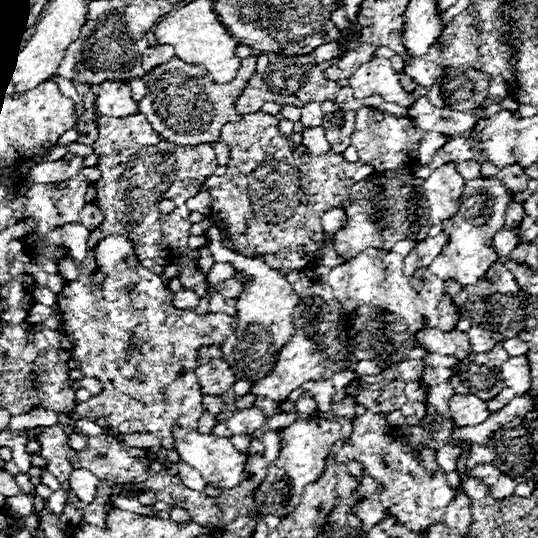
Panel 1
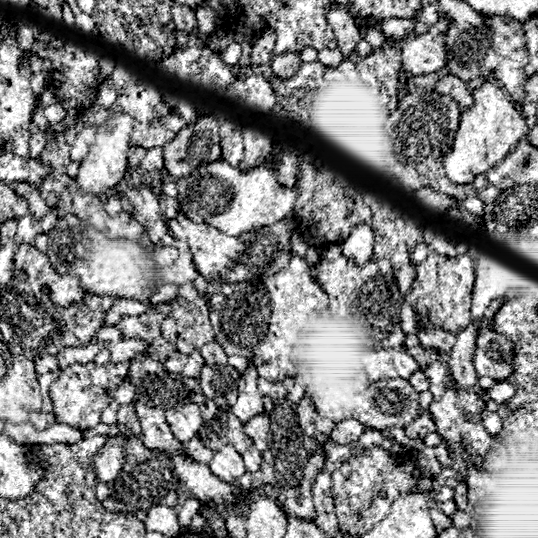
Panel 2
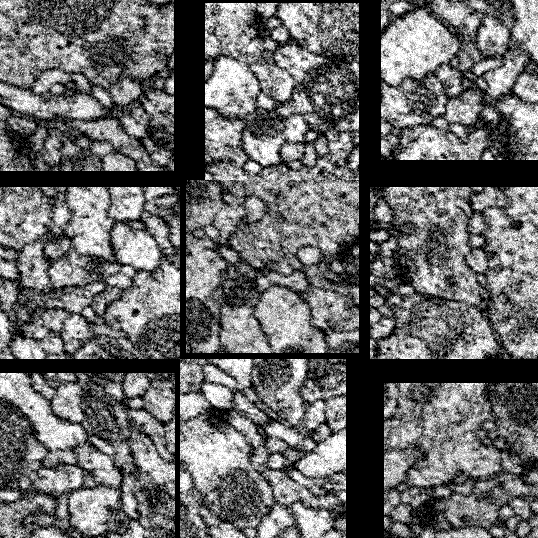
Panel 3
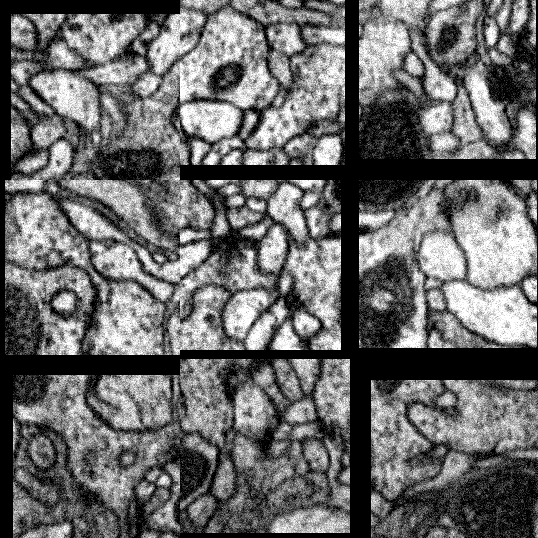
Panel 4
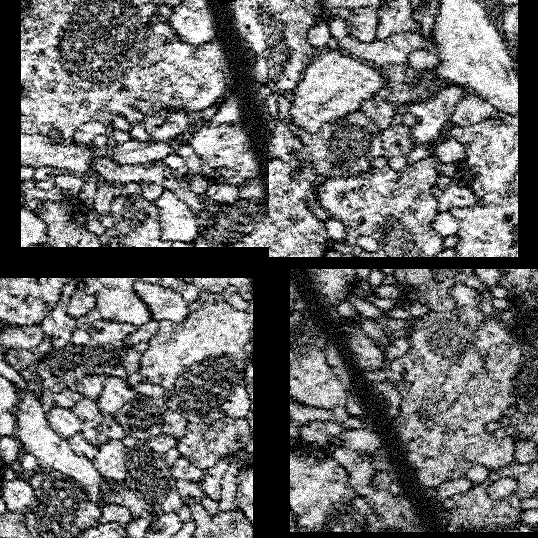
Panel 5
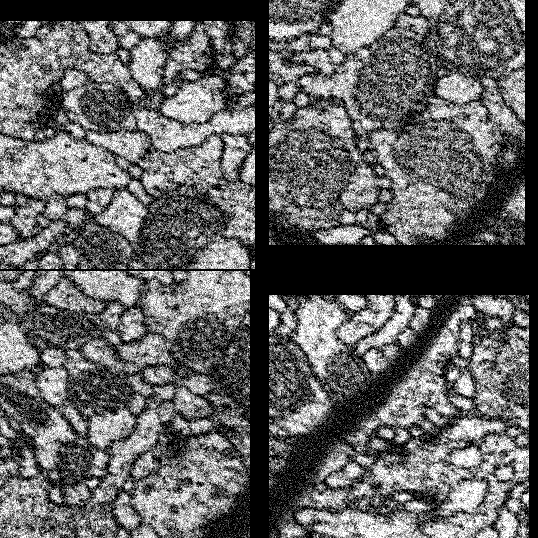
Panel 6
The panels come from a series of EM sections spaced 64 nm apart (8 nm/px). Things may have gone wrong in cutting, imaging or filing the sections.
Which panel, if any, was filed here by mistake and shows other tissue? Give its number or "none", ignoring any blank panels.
4

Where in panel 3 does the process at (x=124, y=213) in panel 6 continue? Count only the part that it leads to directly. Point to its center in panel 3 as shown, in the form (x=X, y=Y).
(x=128, y=202)

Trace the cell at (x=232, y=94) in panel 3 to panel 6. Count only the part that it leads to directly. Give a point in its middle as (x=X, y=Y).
(x=197, y=102)

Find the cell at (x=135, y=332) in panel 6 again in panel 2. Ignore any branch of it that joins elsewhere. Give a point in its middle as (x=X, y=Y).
(x=276, y=389)

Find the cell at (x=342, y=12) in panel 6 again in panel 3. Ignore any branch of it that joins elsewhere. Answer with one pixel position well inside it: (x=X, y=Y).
(x=413, y=46)

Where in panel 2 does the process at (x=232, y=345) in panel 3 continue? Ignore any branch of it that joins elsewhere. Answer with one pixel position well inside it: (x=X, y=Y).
(x=254, y=255)

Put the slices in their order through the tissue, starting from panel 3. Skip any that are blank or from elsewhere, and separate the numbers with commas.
3, 5, 2, 1, 6

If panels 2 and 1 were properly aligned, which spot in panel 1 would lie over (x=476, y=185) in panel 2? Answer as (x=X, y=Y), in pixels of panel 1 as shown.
(x=243, y=56)

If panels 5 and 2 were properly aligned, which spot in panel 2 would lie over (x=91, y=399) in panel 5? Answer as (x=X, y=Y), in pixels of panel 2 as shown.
(x=246, y=436)

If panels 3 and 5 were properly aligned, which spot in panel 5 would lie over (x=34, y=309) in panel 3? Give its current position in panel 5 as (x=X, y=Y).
(x=62, y=379)

